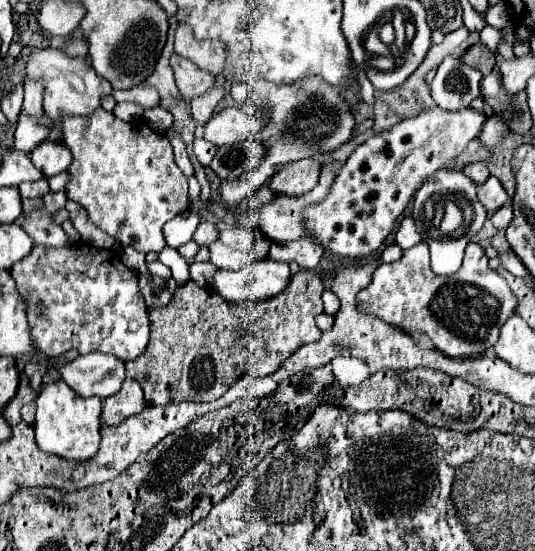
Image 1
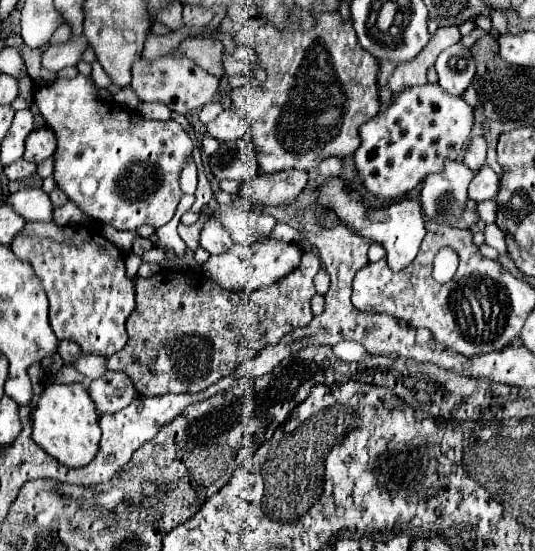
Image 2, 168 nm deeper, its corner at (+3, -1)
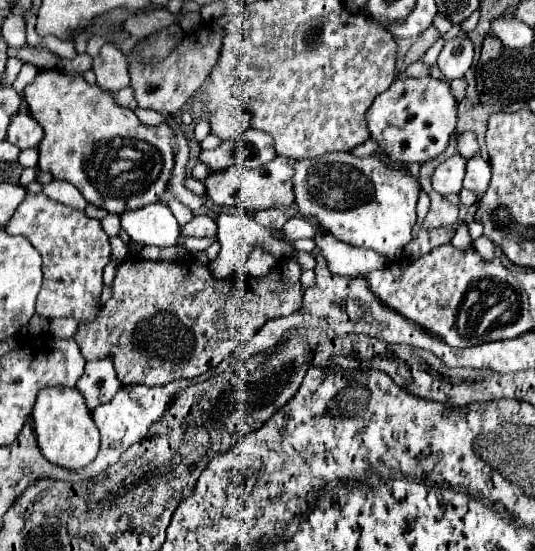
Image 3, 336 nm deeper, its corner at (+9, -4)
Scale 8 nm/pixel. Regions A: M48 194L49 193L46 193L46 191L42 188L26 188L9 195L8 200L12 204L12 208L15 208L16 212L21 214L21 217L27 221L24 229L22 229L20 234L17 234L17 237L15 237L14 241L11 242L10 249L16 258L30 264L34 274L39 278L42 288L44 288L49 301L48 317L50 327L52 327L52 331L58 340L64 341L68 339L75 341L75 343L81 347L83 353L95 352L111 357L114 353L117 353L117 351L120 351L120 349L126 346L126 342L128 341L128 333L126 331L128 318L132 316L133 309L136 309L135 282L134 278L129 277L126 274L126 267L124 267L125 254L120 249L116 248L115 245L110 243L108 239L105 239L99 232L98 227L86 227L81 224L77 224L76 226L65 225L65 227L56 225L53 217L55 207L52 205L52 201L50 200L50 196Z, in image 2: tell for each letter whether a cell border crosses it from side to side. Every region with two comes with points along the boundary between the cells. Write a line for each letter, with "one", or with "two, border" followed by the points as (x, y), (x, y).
A: two, border (27, 222), (41, 221), (54, 222)

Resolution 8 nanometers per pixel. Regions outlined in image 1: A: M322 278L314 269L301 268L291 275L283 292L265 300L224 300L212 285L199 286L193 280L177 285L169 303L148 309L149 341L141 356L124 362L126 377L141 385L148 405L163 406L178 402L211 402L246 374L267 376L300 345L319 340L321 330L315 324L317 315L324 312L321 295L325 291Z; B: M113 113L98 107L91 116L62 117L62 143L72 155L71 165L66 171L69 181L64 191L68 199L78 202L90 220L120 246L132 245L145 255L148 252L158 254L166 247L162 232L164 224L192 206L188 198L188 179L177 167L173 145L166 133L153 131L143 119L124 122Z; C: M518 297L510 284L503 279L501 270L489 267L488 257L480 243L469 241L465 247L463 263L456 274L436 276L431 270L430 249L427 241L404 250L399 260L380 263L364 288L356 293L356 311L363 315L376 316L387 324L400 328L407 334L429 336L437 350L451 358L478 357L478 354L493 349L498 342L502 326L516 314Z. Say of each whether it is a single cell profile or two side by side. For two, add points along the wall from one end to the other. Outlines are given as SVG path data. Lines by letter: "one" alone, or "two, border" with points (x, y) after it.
A: one
B: one
C: one

